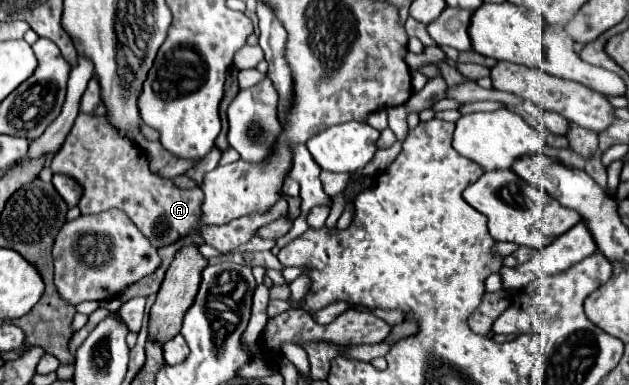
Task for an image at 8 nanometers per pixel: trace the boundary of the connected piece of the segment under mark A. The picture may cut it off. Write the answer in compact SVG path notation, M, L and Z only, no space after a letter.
M80 112L66 142L54 154L50 168L54 174L72 176L82 186L82 198L78 204L82 214L98 214L108 208L122 208L156 248L170 246L190 234L200 234L206 244L226 254L246 244L260 226L286 216L288 212L286 198L280 198L264 214L246 214L244 218L234 218L224 226L204 224L200 220L200 202L204 200L204 192L200 188L180 190L172 184L172 180L152 174L144 152L126 134L116 130L106 116Z

